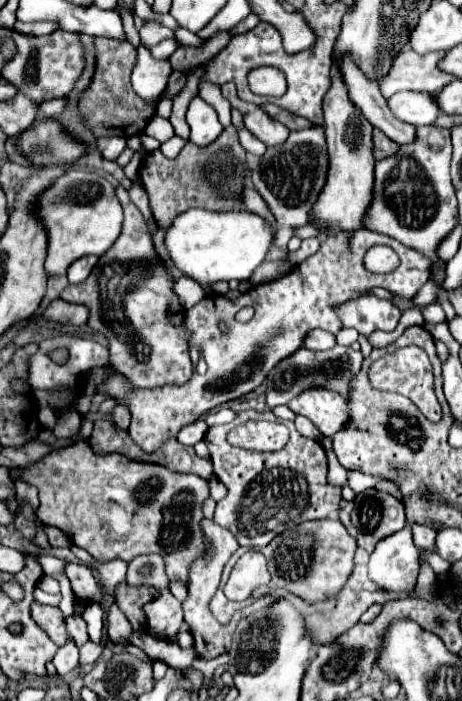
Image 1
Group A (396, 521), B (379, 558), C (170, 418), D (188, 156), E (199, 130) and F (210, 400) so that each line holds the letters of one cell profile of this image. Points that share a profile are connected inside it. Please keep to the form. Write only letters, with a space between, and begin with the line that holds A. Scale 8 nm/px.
A
B
C F
D
E

